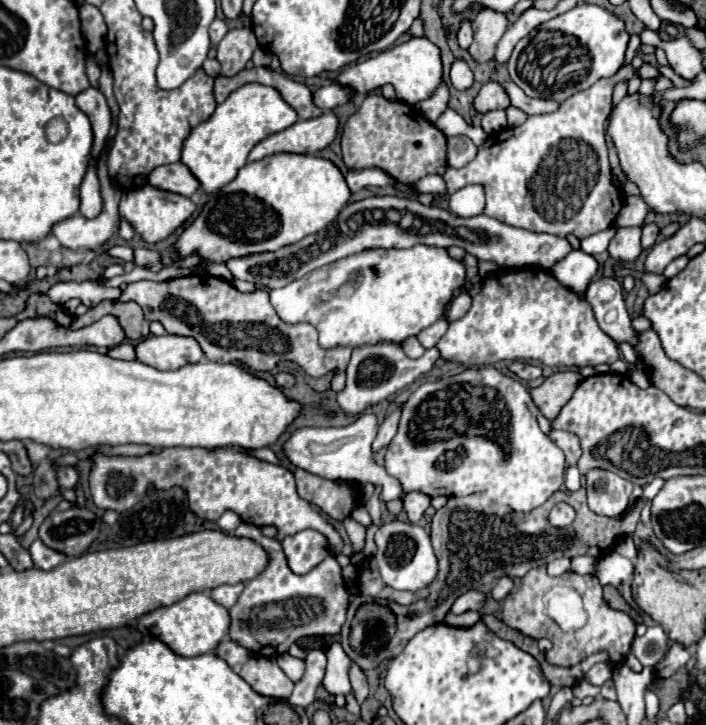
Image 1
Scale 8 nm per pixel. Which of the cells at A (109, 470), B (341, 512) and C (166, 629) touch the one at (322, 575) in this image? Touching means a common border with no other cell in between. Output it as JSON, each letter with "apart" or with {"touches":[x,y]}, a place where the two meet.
{"A":{"touches":[252,524]},"B":"apart","C":{"touches":[230,622]}}

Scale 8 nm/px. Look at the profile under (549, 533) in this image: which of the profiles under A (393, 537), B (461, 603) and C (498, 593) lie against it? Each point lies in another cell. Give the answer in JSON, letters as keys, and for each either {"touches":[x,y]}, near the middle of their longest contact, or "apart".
{"A":{"touches":[436,559]},"B":{"touches":[462,594]},"C":{"touches":[500,578]}}

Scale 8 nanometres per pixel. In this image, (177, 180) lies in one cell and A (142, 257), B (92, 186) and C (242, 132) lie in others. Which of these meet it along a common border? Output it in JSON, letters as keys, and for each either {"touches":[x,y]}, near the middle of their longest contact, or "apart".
{"A":"apart","B":"apart","C":{"touches":[192,173]}}

